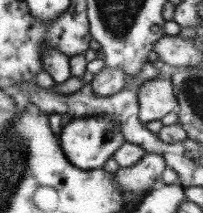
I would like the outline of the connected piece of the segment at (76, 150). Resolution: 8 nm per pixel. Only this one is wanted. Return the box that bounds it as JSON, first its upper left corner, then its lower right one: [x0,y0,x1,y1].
[59,116,124,170]

